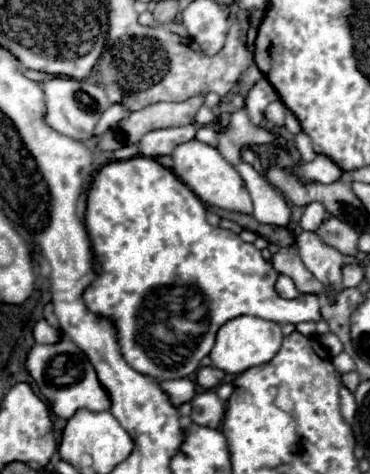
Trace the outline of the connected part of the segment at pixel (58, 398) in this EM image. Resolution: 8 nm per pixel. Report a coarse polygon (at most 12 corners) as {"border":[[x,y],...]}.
{"border":[[68,338],[36,344],[30,370],[54,414],[110,410],[86,354]]}

